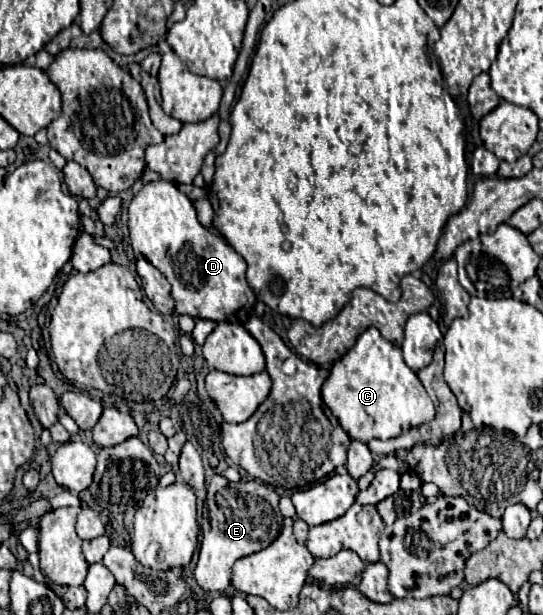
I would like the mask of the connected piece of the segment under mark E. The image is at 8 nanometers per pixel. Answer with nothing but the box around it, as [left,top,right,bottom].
[194,476,284,592]

